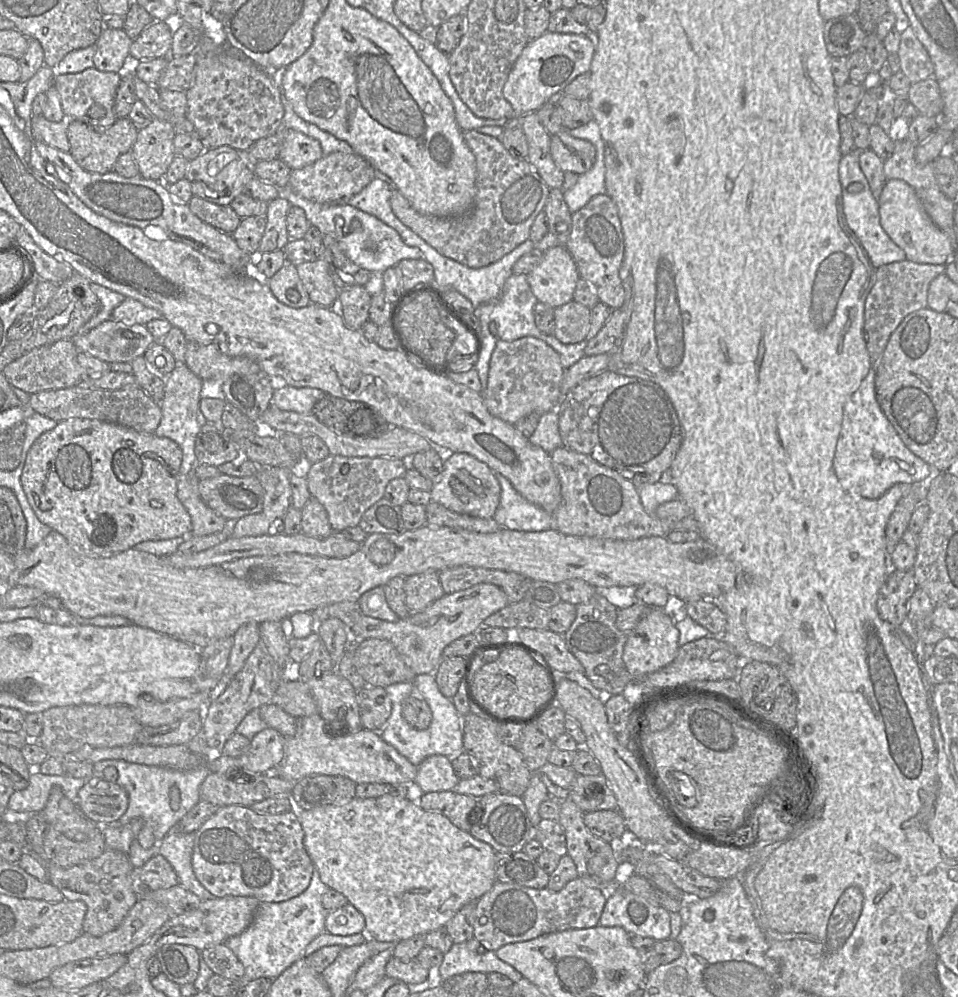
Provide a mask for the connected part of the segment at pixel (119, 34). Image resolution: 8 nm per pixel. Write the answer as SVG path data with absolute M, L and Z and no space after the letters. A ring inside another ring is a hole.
M104 28L96 42L94 67L102 72L128 72L132 42L123 29Z

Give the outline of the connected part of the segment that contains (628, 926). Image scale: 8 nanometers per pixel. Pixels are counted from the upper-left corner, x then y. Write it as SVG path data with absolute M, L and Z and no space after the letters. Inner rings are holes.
M617 889L606 901L599 919L604 927L622 927L631 936L667 940L671 934L670 913L646 899Z

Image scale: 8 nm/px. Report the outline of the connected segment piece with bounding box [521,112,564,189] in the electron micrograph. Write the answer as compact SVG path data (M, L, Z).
M535 112L522 115L521 124L528 142L527 160L536 168L550 189L561 188L564 172L555 164L551 152L551 135Z

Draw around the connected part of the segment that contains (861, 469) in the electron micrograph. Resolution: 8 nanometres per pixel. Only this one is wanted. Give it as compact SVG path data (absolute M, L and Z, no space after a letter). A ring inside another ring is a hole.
M874 367L844 406L841 432L833 460L843 488L867 499L881 497L897 483L919 483L934 474L933 468L912 453L889 422L876 398Z

